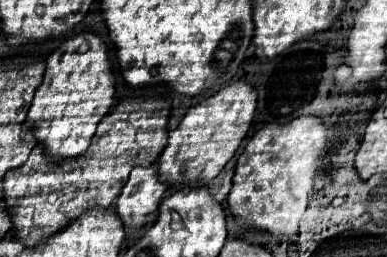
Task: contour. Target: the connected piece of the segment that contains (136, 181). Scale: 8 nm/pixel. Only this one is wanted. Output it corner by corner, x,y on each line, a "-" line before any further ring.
155,164
151,166
135,166
129,174
129,180
125,182
121,196
117,198
117,214
121,216
125,224
125,232
139,230
143,224
147,224
157,210
163,194
167,190
167,184
161,182

